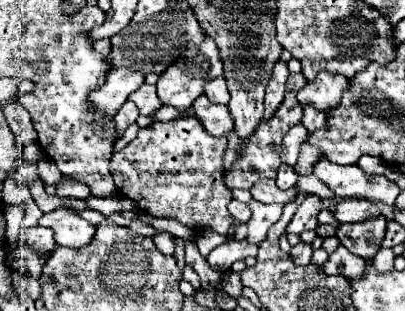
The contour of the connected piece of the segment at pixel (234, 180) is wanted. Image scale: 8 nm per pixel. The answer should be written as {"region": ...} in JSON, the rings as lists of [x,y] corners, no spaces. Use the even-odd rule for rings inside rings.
{"region":[[[294,73],[288,83],[286,83],[286,97],[282,101],[282,105],[276,109],[276,113],[270,119],[262,119],[256,129],[252,131],[252,135],[240,143],[236,147],[236,159],[232,163],[230,169],[224,171],[224,185],[228,189],[240,187],[240,189],[252,189],[252,185],[260,179],[274,179],[278,167],[280,167],[280,145],[282,145],[282,135],[286,135],[286,131],[290,127],[294,127],[300,119],[302,119],[302,105],[296,99],[296,93],[300,91],[300,87],[306,83],[306,77],[302,73]]]}

